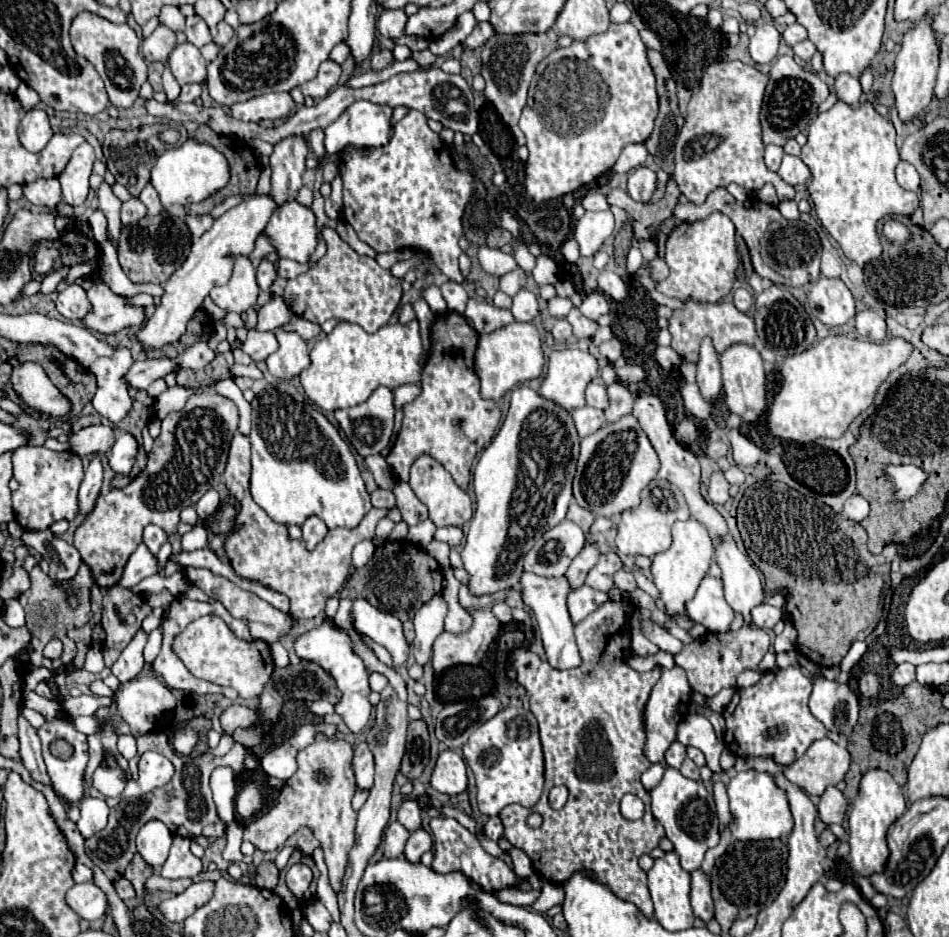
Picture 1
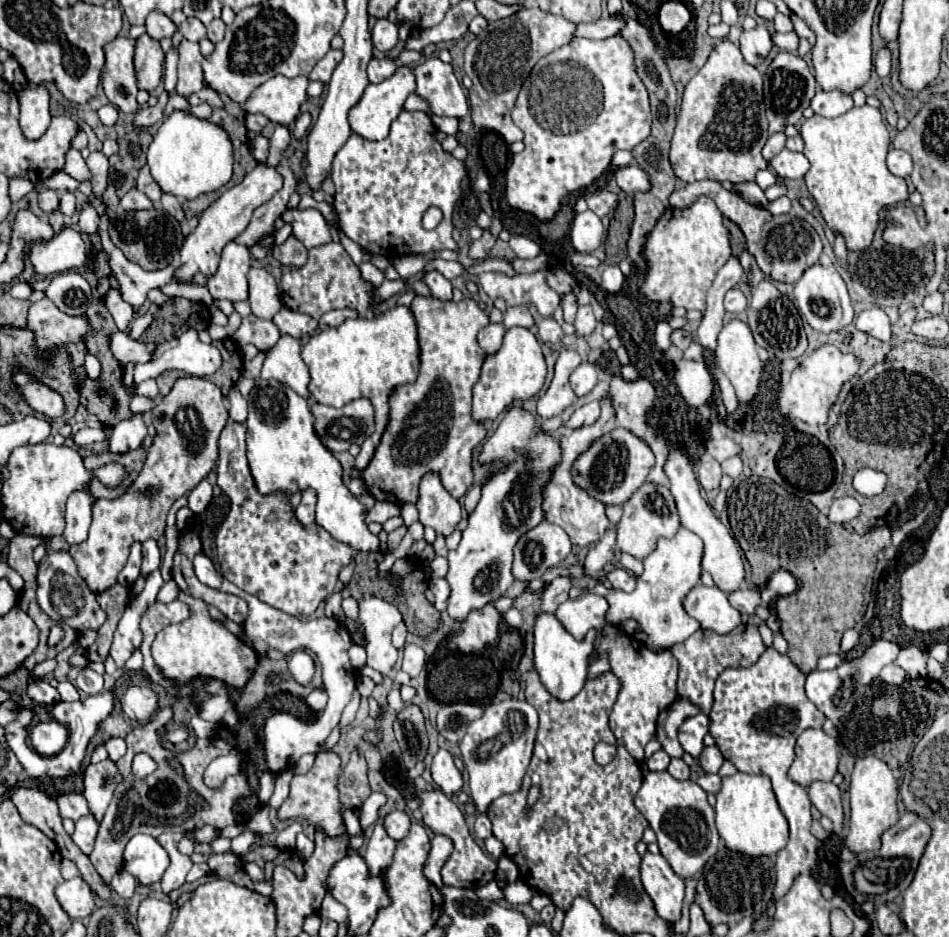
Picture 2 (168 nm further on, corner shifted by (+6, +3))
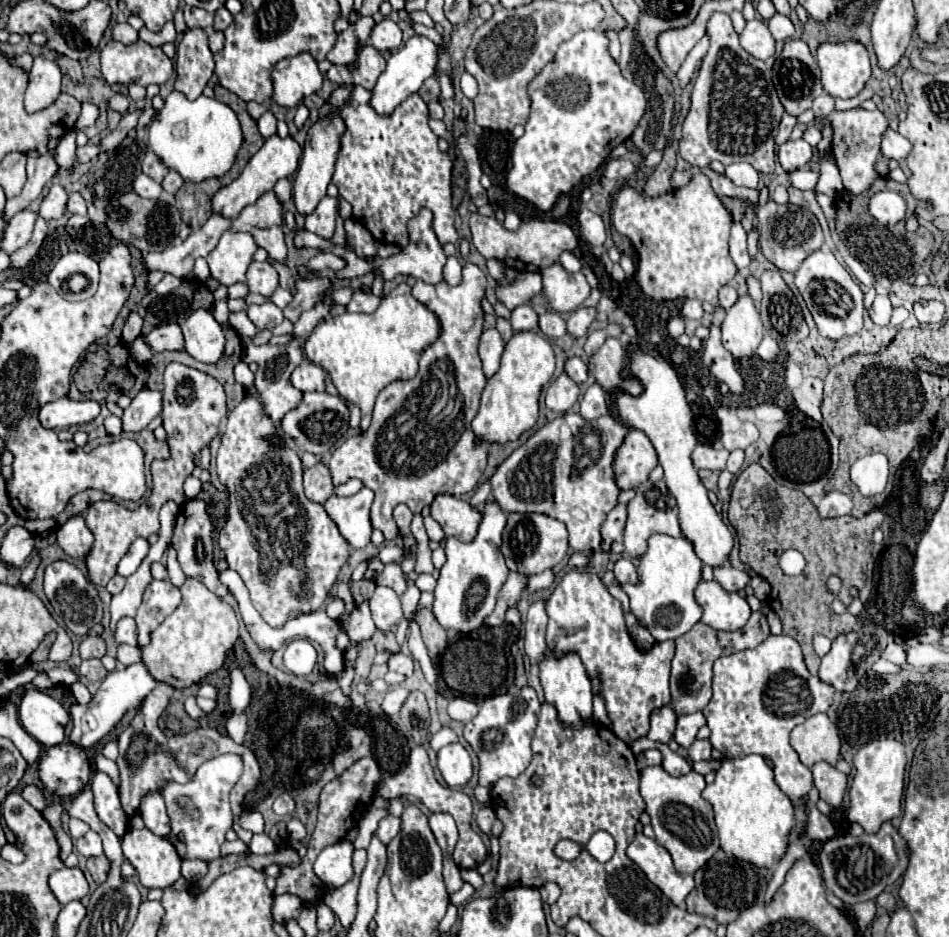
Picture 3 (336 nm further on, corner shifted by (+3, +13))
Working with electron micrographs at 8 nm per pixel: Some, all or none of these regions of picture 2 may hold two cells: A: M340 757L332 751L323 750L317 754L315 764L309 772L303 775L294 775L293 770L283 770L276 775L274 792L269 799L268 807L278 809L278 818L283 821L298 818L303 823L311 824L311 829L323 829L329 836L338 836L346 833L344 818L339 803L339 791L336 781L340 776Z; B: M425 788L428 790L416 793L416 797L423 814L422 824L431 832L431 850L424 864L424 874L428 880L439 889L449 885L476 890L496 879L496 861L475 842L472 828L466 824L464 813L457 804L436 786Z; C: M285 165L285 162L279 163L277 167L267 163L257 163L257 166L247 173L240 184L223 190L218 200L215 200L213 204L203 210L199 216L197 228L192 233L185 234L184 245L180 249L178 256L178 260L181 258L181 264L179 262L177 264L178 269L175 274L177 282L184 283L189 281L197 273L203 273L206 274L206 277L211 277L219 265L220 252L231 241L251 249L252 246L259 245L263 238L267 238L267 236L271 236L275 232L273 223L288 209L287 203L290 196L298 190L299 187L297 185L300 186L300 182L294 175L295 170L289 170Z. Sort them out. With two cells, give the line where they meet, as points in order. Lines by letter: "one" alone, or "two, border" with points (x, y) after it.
A: two, border (294, 775), (290, 779), (288, 795), (277, 808)
B: two, border (431, 833), (446, 835), (453, 845), (452, 851), (440, 869), (441, 879), (444, 884)
C: two, border (276, 167), (282, 178), (280, 188), (251, 214), (248, 223), (234, 240)

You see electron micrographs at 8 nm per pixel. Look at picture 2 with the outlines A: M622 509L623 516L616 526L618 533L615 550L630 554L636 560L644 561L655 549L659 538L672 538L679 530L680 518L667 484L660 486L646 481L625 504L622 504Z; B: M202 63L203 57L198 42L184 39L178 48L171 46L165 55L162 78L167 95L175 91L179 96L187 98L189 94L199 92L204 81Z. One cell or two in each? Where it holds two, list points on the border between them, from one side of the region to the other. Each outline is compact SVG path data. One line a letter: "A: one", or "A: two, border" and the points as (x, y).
A: one
B: two, border (178, 48), (176, 69), (175, 90)

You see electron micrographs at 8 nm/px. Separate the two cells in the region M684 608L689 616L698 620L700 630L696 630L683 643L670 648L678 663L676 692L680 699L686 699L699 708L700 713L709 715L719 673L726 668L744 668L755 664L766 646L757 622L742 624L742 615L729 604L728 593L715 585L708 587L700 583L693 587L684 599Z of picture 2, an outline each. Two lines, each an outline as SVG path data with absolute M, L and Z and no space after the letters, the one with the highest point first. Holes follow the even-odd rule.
M700 583L693 587L684 599L684 608L698 620L700 629L716 634L729 634L742 625L742 615L729 604L728 593L715 585L708 587Z
M750 621L739 625L729 634L716 634L712 630L696 630L683 643L671 647L670 651L678 663L678 680L676 692L680 699L686 699L688 703L699 708L700 713L709 715L714 701L714 686L719 673L726 668L744 668L753 665L766 646L759 633L757 622Z

